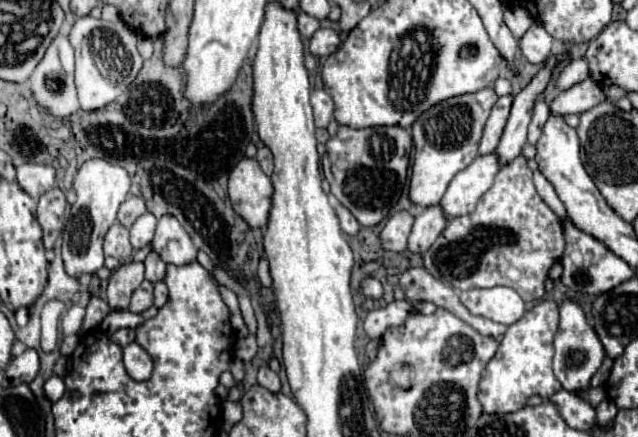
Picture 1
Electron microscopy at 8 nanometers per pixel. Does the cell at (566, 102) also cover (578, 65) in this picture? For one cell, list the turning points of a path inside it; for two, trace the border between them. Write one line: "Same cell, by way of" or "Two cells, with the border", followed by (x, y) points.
Two cells, with the border (561, 91), (569, 91), (570, 88), (573, 88), (576, 84), (582, 83), (584, 80), (586, 80), (586, 78), (589, 77)

